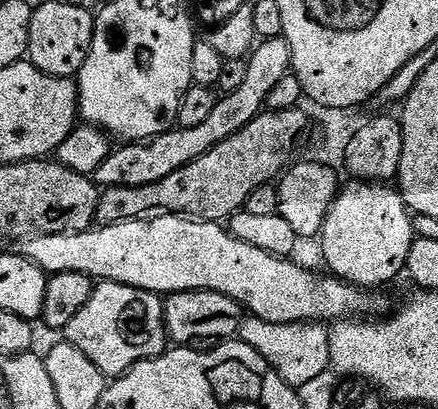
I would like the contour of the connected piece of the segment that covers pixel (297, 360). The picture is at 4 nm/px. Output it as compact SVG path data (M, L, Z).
M253 317L243 318L242 328L237 334L241 342L256 349L276 374L295 389L303 389L330 371L329 336L329 330L321 323L269 323Z

